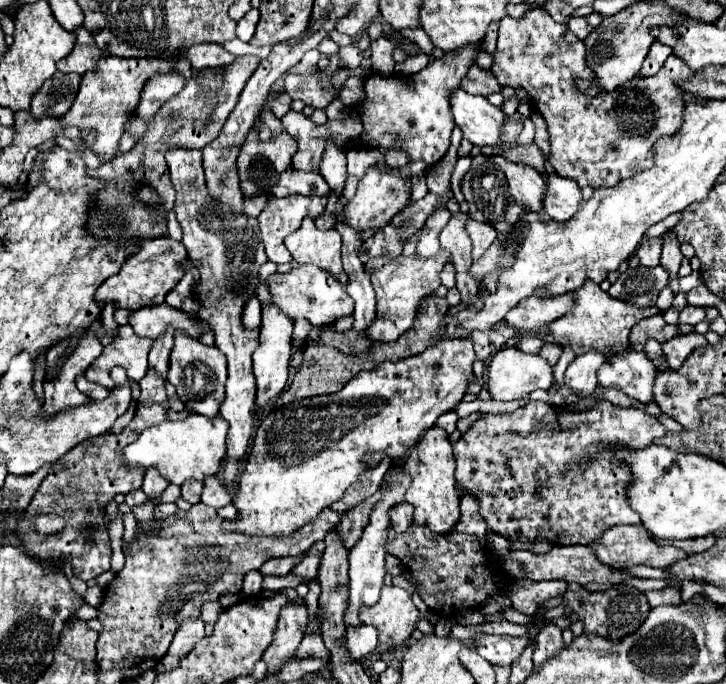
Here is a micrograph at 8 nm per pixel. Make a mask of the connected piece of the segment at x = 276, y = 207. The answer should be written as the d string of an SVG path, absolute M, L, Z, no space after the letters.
M290 196L290 198L270 198L270 206L258 216L260 238L266 248L268 260L274 264L288 264L292 260L284 246L284 238L300 228L300 222L310 216L318 218L326 208L328 196Z

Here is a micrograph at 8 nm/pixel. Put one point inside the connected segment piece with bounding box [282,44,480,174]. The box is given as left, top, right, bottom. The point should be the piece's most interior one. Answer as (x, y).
(396, 115)

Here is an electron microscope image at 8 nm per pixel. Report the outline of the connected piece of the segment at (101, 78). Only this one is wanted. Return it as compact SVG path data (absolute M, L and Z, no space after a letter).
M180 52L176 56L170 56L168 60L120 60L116 56L98 60L96 68L92 72L86 72L80 82L80 90L76 94L76 100L72 108L64 114L62 124L64 126L78 126L84 130L96 130L96 140L92 144L92 150L104 158L110 158L118 150L118 142L124 134L124 124L128 122L128 112L136 110L142 86L148 78L154 74L170 72L172 64L180 58Z

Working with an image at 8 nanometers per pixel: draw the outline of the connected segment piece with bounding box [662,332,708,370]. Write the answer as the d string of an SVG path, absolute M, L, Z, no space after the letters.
M692 332L692 334L682 334L682 336L676 336L668 342L664 342L662 350L668 360L668 366L676 370L676 368L680 368L680 364L684 364L684 360L692 354L692 350L702 348L702 346L708 346L708 340L702 334Z

